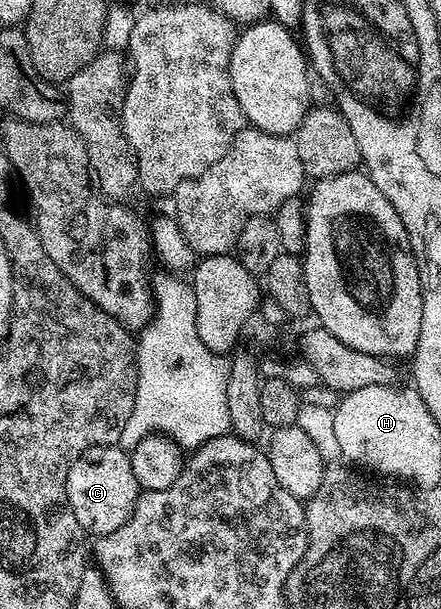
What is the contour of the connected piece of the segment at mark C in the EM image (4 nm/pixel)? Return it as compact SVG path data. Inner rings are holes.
M98 445L85 450L69 471L67 480L69 507L73 507L77 523L81 523L81 527L96 538L117 531L121 523L130 519L140 492L137 479L133 479L133 467L128 450L119 445Z

